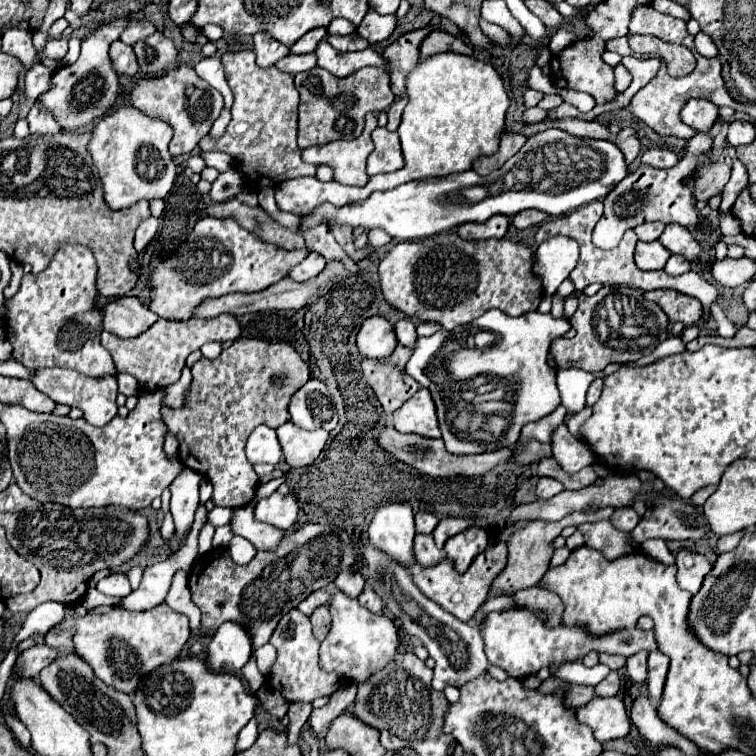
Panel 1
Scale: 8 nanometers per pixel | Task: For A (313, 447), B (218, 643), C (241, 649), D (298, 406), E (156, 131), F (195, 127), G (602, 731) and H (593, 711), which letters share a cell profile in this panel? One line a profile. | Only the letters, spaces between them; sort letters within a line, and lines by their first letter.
A
B C
D
E
F
G H

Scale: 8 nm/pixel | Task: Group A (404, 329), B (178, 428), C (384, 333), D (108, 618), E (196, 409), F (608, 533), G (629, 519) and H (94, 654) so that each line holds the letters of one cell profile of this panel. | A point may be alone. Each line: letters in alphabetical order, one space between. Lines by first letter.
A
B E
C
D H
F
G

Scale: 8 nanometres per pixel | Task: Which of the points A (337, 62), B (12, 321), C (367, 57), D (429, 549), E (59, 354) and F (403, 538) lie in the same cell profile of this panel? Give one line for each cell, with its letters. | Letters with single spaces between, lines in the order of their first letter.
A C
B E
D
F

